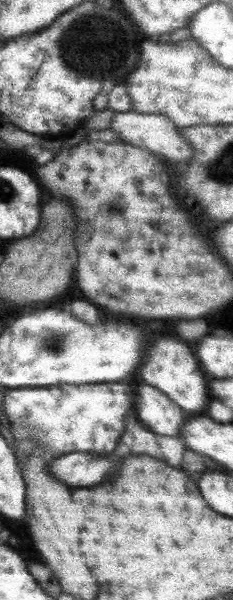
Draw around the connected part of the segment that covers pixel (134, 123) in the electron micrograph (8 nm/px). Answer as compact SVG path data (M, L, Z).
M132 111L115 112L110 121L110 130L115 131L121 141L135 147L149 150L151 153L165 157L177 165L192 158L193 148L180 136L178 128L172 125L170 119L163 115L143 114Z

